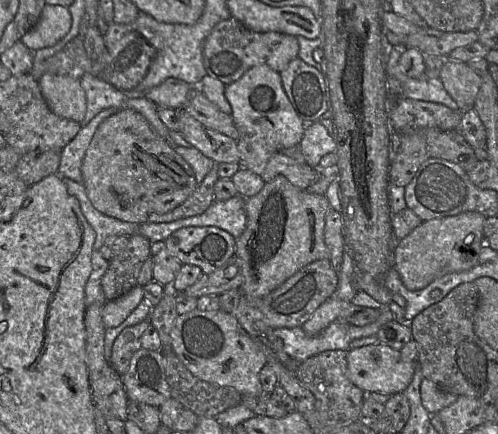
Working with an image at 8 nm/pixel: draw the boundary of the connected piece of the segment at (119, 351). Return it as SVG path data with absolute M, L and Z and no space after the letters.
M144 320L126 327L115 339L109 364L120 377L128 370L134 353L141 349L141 337L150 326L150 321Z

